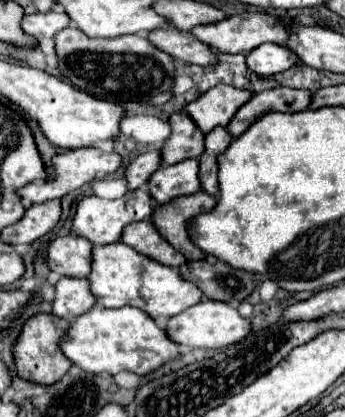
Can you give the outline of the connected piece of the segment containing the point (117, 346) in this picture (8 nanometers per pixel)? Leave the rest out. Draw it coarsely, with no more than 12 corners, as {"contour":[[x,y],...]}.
{"contour":[[92,307],[60,341],[88,373],[140,377],[180,357],[136,307]]}

